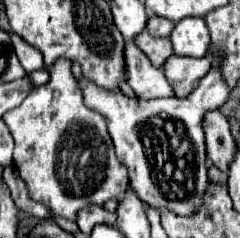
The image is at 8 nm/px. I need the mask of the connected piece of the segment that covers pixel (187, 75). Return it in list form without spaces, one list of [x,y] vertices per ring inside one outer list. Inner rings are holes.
[[[173,54],[165,62],[163,72],[165,72],[165,78],[171,84],[175,96],[183,98],[183,96],[193,92],[195,82],[201,80],[207,74],[209,66],[211,66],[209,56],[203,56],[203,58],[183,58],[183,56],[175,56]]]

